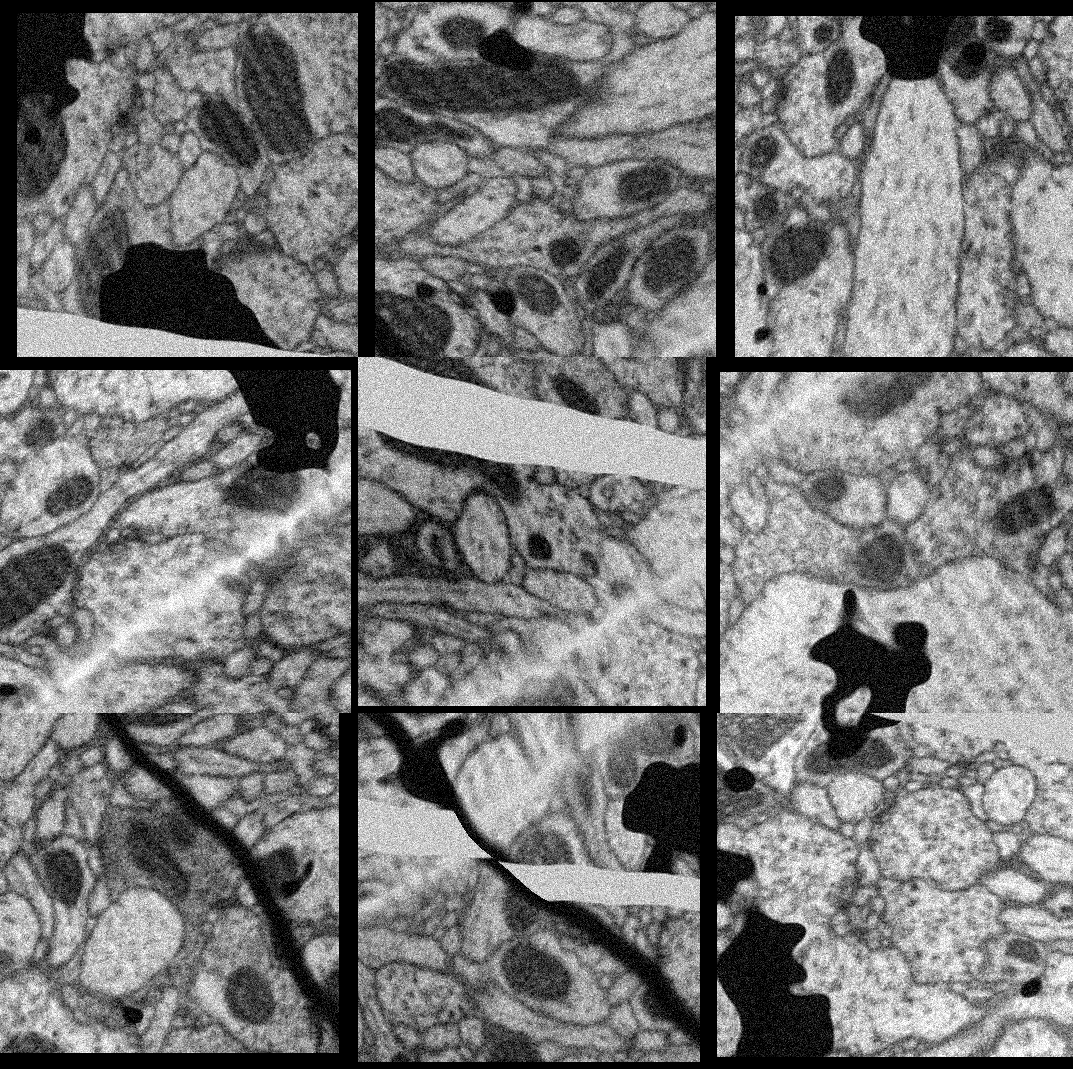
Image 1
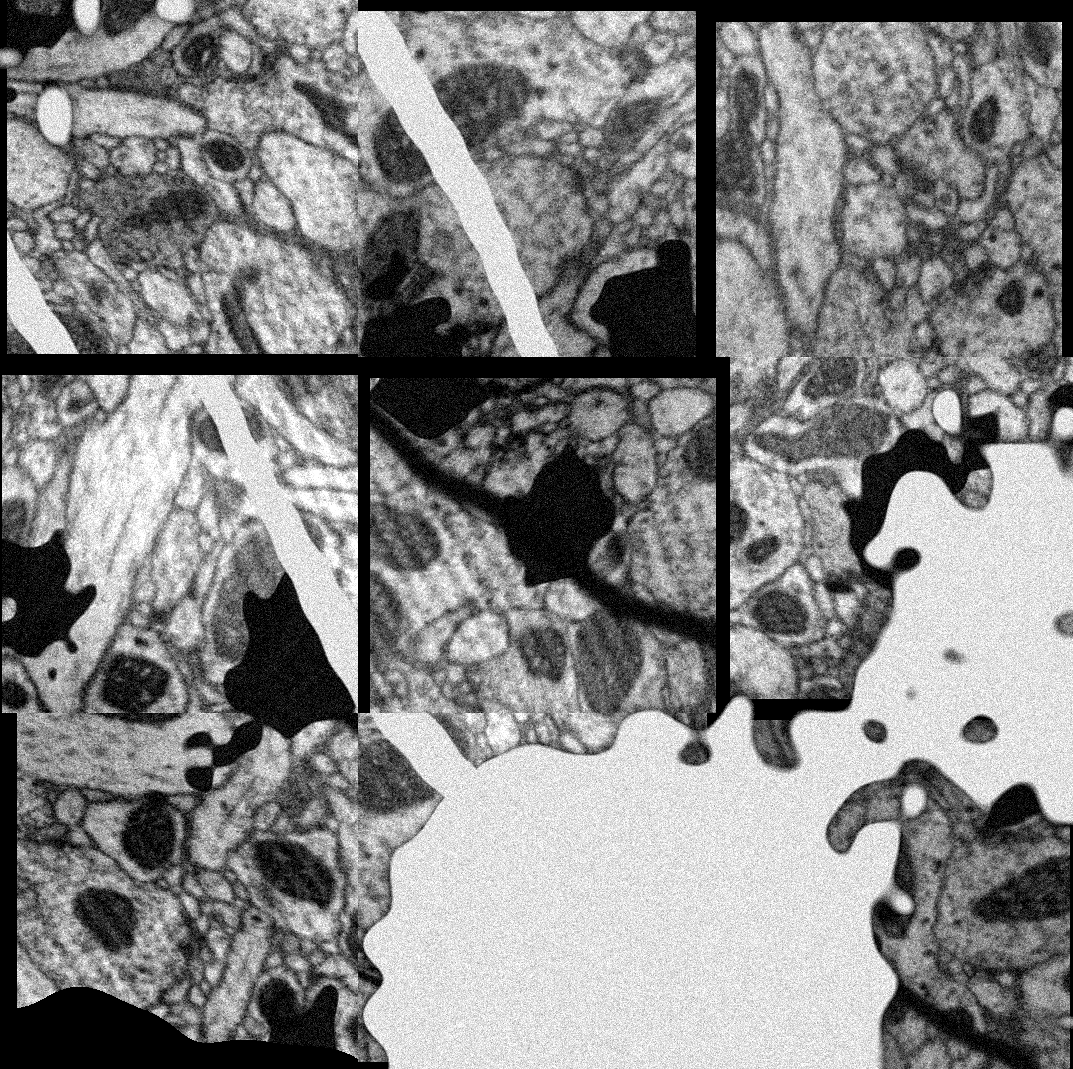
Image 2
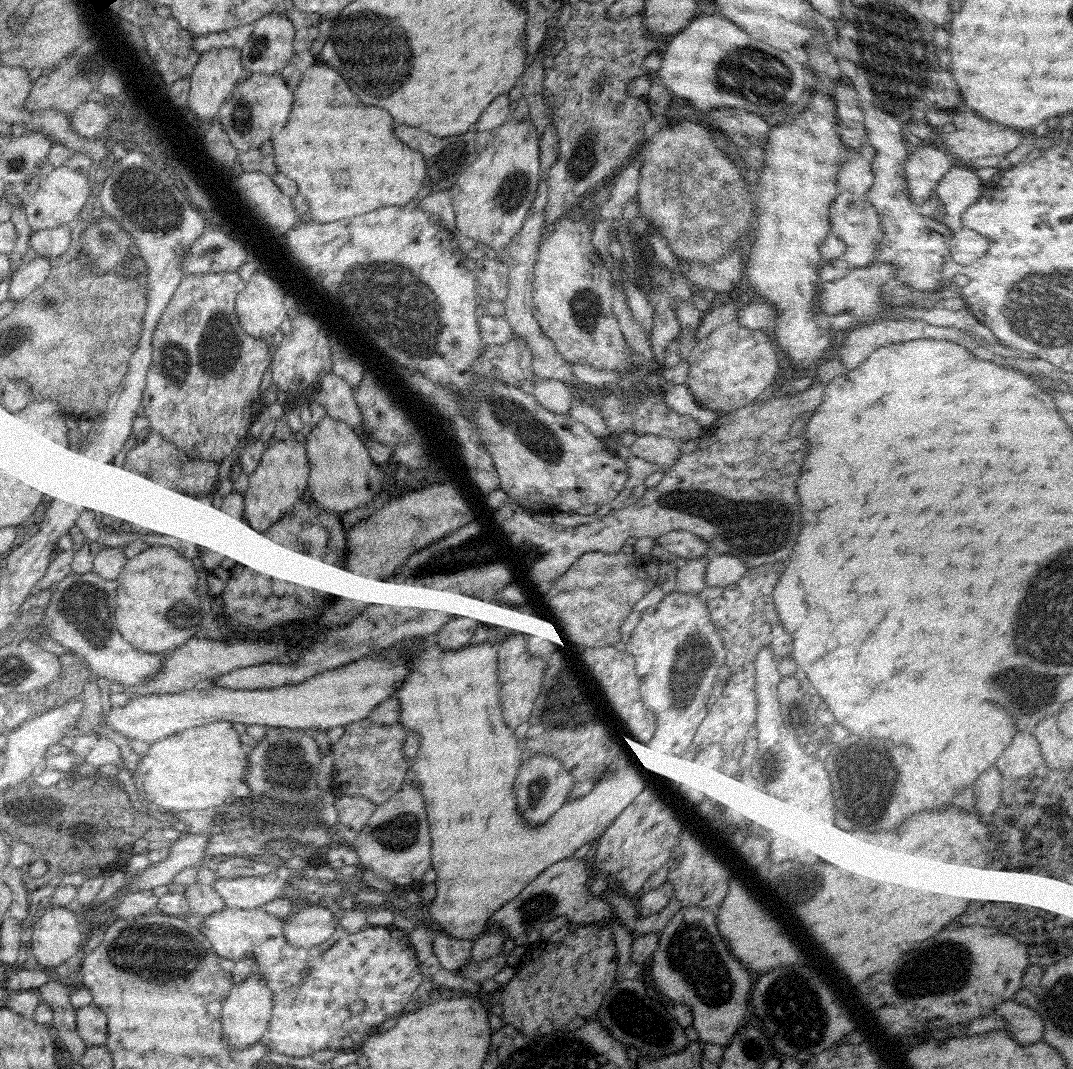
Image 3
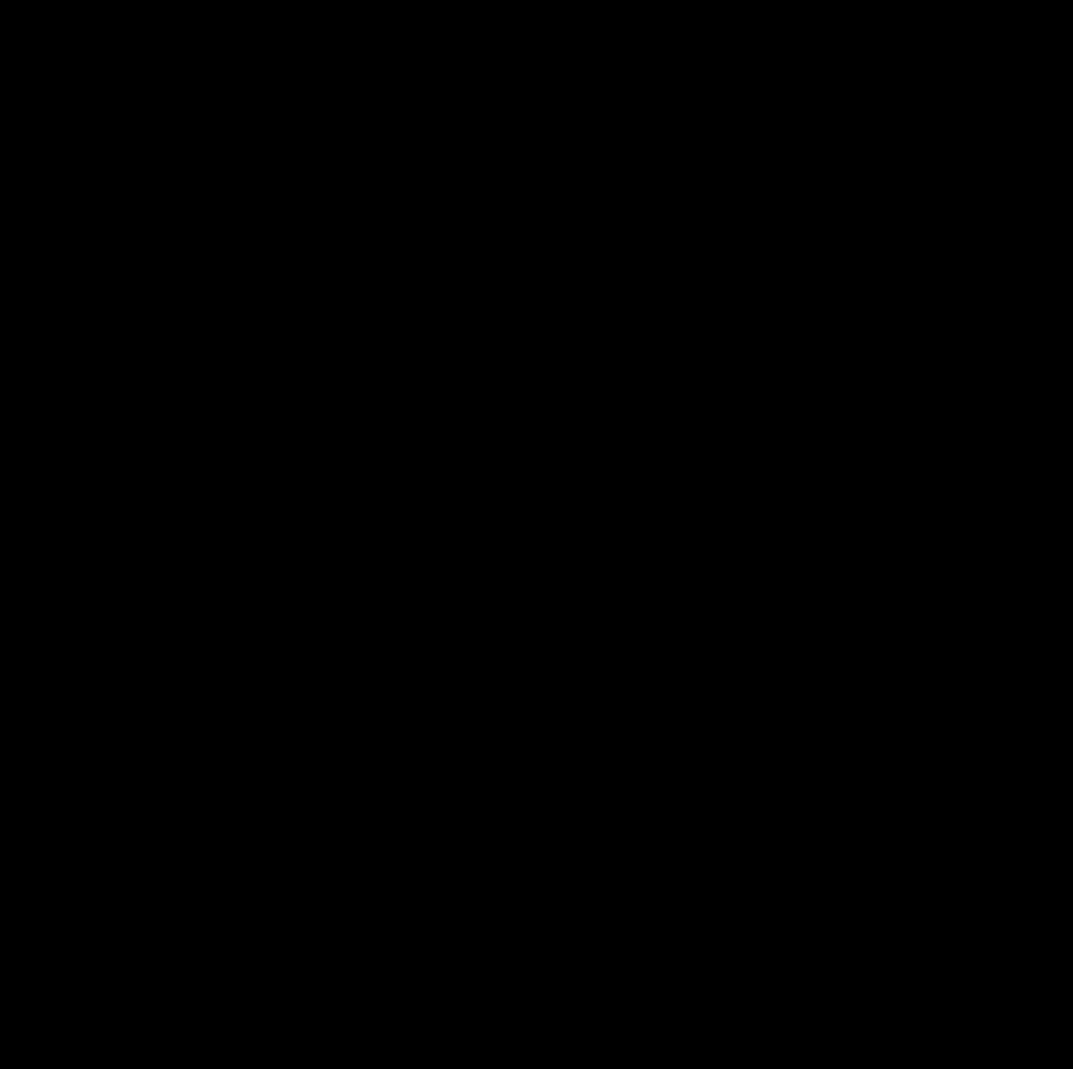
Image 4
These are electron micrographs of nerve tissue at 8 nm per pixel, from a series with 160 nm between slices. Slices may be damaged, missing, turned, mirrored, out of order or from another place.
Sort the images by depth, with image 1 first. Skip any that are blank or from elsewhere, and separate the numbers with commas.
1, 3, 2

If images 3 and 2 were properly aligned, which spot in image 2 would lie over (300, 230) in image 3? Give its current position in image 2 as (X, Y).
(556, 16)

